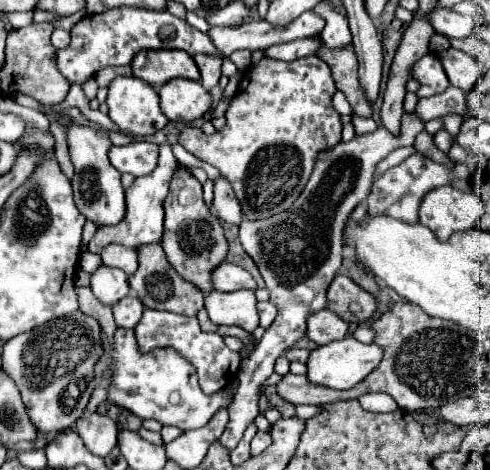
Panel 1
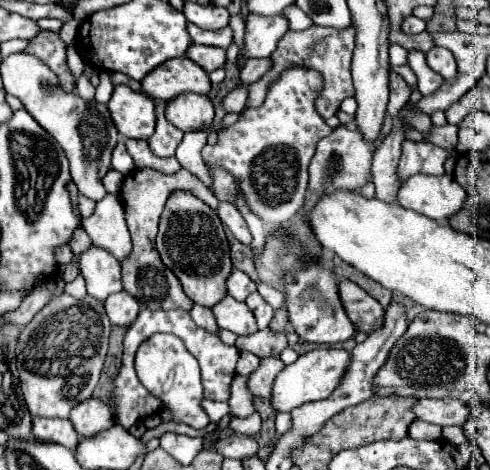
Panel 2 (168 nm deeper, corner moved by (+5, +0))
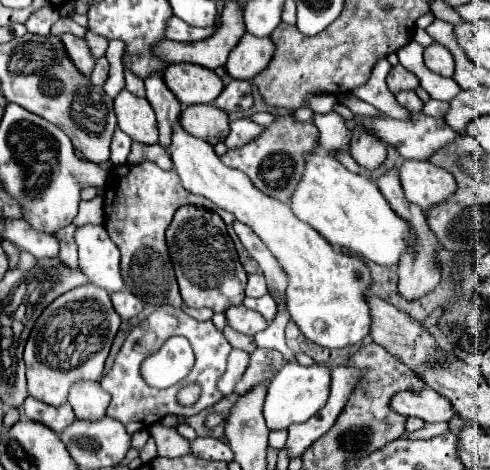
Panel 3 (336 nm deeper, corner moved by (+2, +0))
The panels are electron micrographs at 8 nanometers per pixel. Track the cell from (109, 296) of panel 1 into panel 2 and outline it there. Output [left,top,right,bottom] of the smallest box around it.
[80,245,122,301]

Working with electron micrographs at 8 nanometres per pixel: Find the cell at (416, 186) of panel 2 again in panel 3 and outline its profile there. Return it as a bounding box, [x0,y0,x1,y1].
[399,161,457,213]

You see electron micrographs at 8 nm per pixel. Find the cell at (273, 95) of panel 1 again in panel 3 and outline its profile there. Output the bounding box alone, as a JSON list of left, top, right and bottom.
[221,115,319,203]

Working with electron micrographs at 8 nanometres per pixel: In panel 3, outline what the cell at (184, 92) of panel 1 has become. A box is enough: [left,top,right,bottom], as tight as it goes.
[179,105,229,139]

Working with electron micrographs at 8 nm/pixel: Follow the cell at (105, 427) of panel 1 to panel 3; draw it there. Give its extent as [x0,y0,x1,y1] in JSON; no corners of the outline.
[69,381,109,421]

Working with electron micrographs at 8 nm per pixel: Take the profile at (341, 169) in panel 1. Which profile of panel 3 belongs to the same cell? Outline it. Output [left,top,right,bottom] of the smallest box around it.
[313,113,351,157]

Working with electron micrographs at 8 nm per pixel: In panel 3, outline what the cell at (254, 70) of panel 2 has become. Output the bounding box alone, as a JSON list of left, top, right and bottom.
[215,81,253,111]

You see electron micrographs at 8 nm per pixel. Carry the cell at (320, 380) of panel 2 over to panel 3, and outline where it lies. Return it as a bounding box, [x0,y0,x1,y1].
[265,363,331,429]

